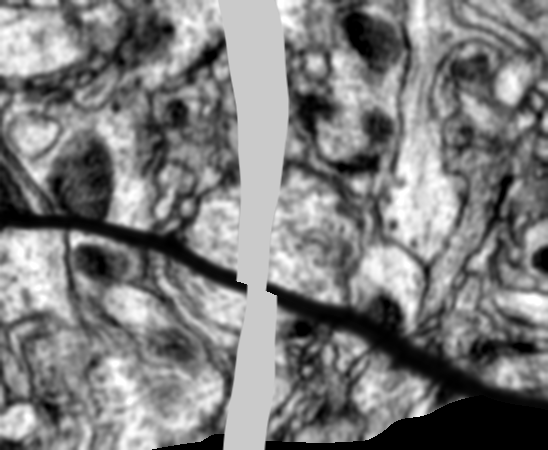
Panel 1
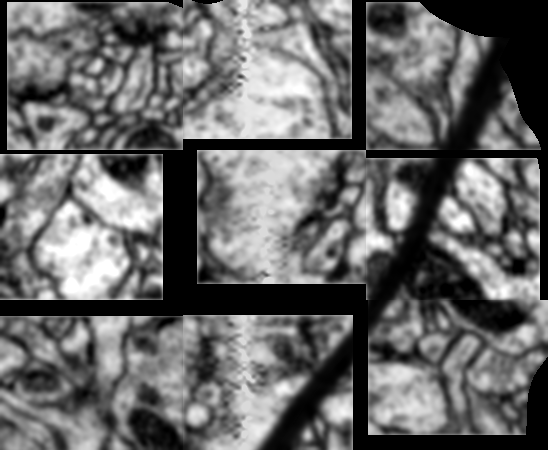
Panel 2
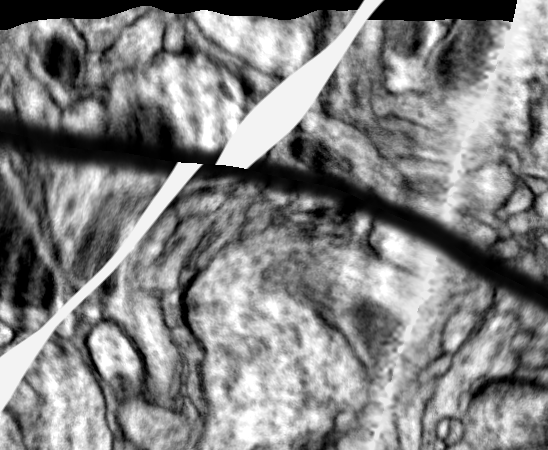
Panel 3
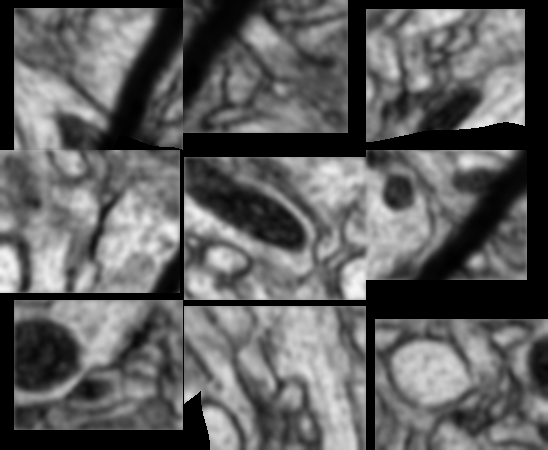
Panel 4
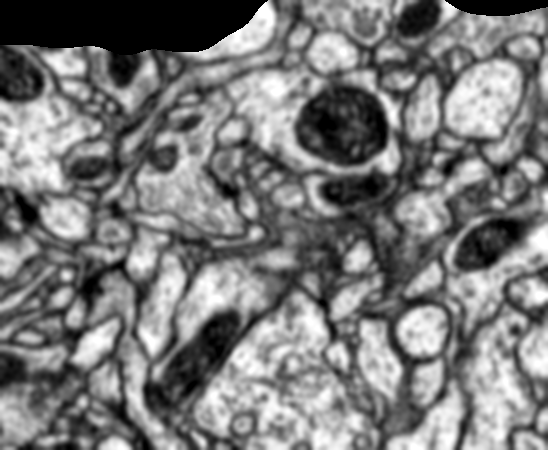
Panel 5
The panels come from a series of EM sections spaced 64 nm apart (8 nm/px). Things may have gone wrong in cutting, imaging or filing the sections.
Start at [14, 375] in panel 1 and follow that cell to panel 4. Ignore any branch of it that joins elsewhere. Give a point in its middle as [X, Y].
[214, 351]

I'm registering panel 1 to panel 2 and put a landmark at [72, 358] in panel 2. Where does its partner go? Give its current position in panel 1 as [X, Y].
[443, 100]

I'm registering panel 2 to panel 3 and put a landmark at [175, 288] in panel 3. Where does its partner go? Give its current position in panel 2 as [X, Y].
[335, 215]

